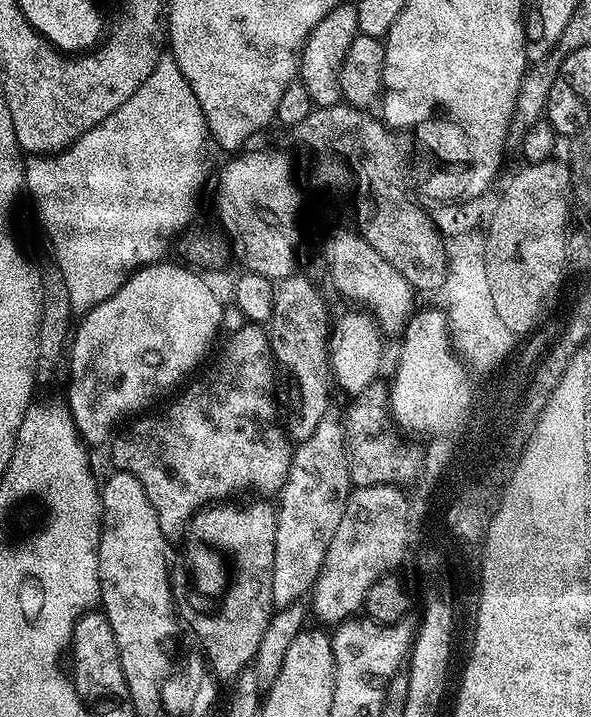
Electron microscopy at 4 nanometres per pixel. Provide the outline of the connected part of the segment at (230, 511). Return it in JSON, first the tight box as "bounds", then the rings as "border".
{"bounds":[184,502,276,682],"border":[[[260,502],[264,504],[248,504],[245,508],[224,508],[228,506],[208,506],[203,510],[196,513],[195,516],[192,517],[187,529],[186,529],[186,537],[188,536],[188,541],[184,544],[184,556],[188,559],[188,572],[192,575],[192,584],[196,587],[196,592],[200,596],[205,596],[205,600],[200,600],[196,604],[197,612],[196,617],[192,620],[192,628],[196,631],[196,636],[200,639],[200,644],[202,647],[203,655],[206,657],[206,663],[208,668],[211,669],[212,675],[215,677],[217,681],[223,682],[223,680],[228,680],[228,682],[235,681],[236,677],[240,675],[241,672],[245,671],[255,661],[256,655],[258,654],[258,642],[262,642],[262,634],[266,634],[266,626],[270,622],[270,618],[272,617],[272,613],[274,611],[272,607],[272,571],[274,570],[274,530],[276,529],[276,514],[273,508],[273,505],[268,505],[268,502]]]}

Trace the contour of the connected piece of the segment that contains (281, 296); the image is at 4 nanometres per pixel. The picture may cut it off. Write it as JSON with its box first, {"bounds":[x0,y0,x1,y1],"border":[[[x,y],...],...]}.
{"bounds":[266,274,334,442],"border":[[[301,274],[287,276],[279,281],[273,290],[273,314],[266,323],[268,340],[272,344],[272,354],[279,371],[288,379],[288,424],[286,432],[293,441],[299,442],[310,438],[318,426],[328,415],[328,394],[334,390],[330,379],[330,320],[328,324],[328,308],[320,297],[320,292]]]}

